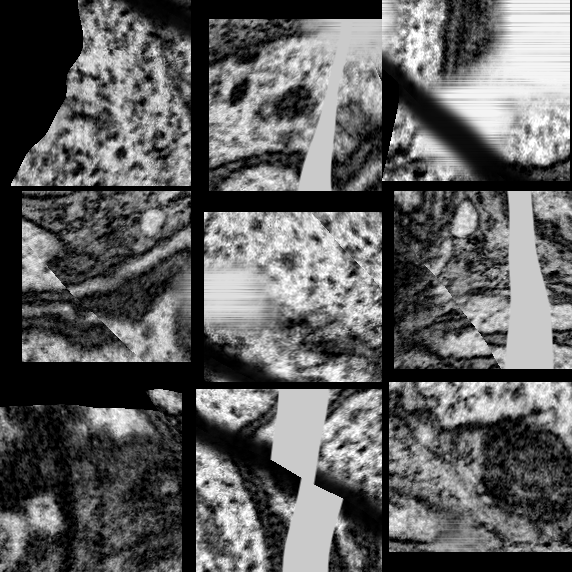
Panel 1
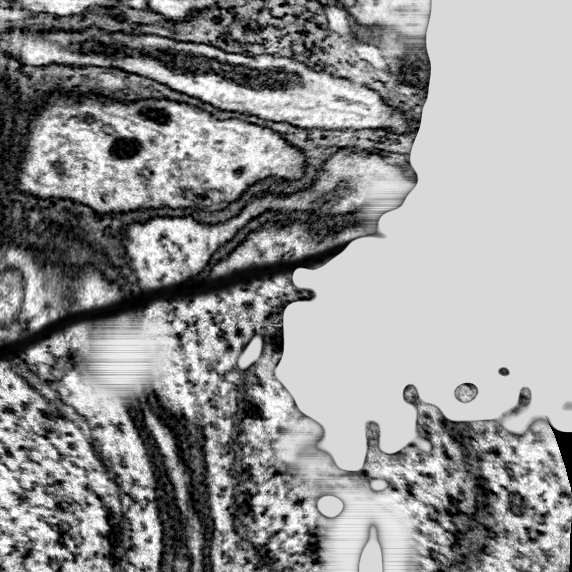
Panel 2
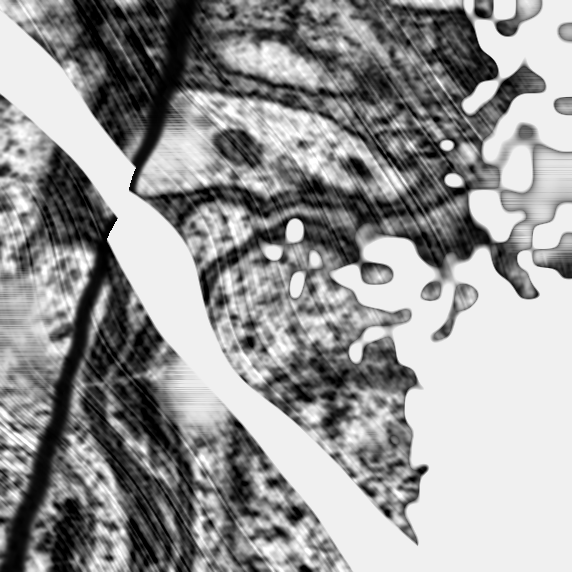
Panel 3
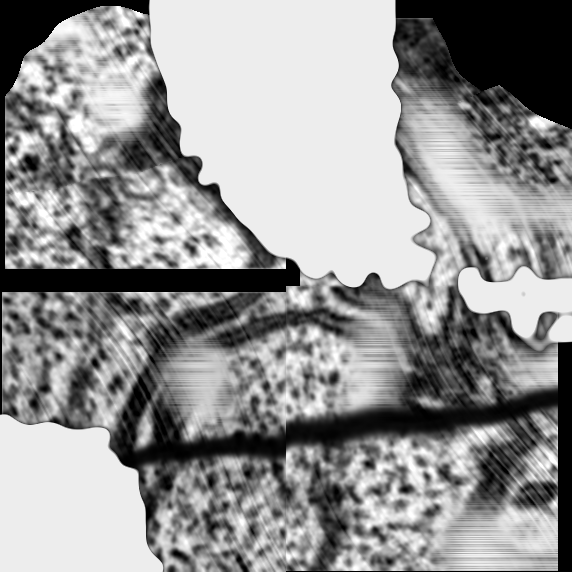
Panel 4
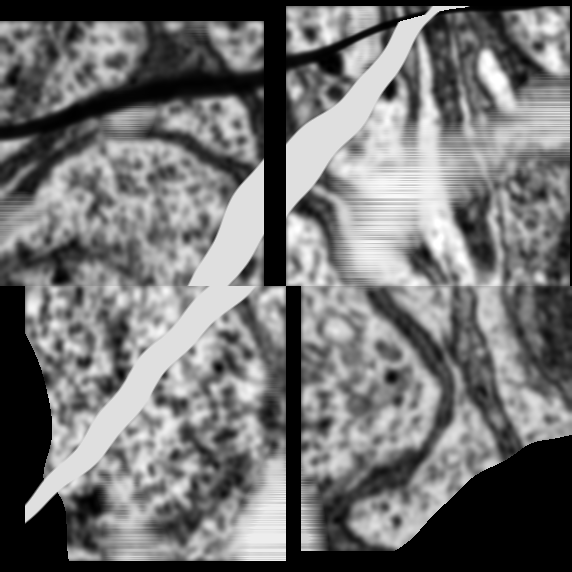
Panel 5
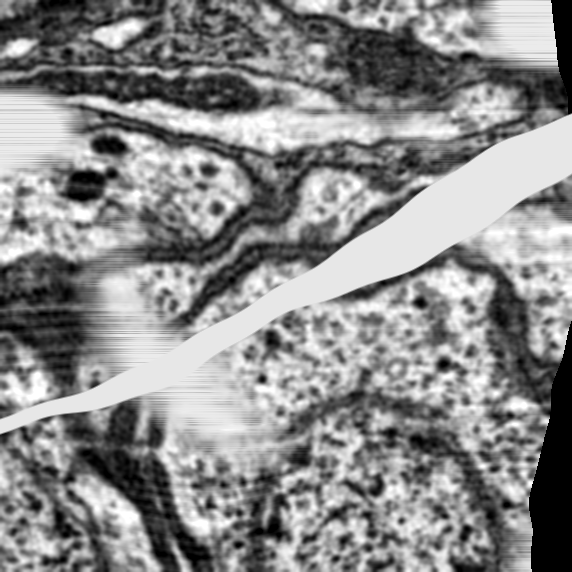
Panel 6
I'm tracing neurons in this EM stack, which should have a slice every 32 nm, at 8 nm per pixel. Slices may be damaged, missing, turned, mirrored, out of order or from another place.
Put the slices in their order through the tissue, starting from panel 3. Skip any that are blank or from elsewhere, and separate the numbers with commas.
3, 1, 4, 2, 6, 5

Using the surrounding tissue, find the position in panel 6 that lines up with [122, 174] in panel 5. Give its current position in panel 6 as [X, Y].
[197, 444]

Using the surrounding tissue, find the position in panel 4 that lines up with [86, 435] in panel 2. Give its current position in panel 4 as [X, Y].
[82, 362]

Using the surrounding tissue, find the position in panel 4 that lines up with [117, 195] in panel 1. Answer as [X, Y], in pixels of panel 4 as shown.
[515, 360]

